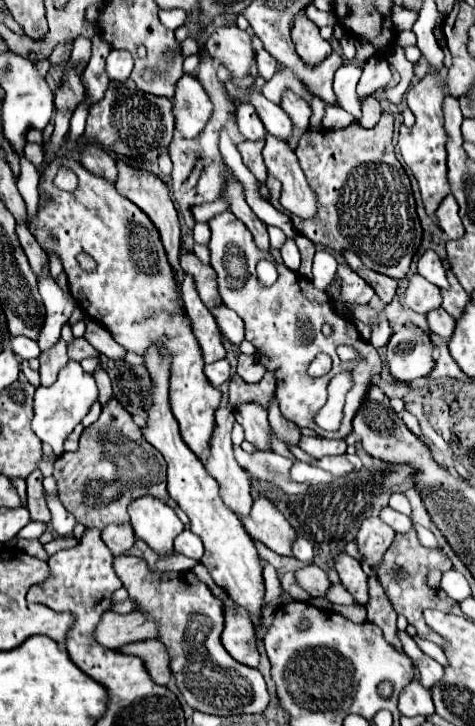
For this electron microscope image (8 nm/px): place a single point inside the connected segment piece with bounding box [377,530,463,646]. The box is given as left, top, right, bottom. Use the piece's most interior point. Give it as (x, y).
(410, 596)

